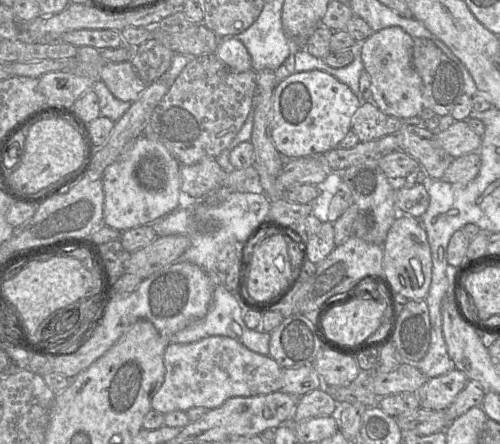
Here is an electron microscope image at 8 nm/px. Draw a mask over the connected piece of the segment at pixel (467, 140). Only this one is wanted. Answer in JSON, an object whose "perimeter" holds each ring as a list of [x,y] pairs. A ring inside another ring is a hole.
{"perimeter":[[[456,121],[447,130],[437,133],[439,145],[453,158],[478,152],[482,137],[466,121]]]}

